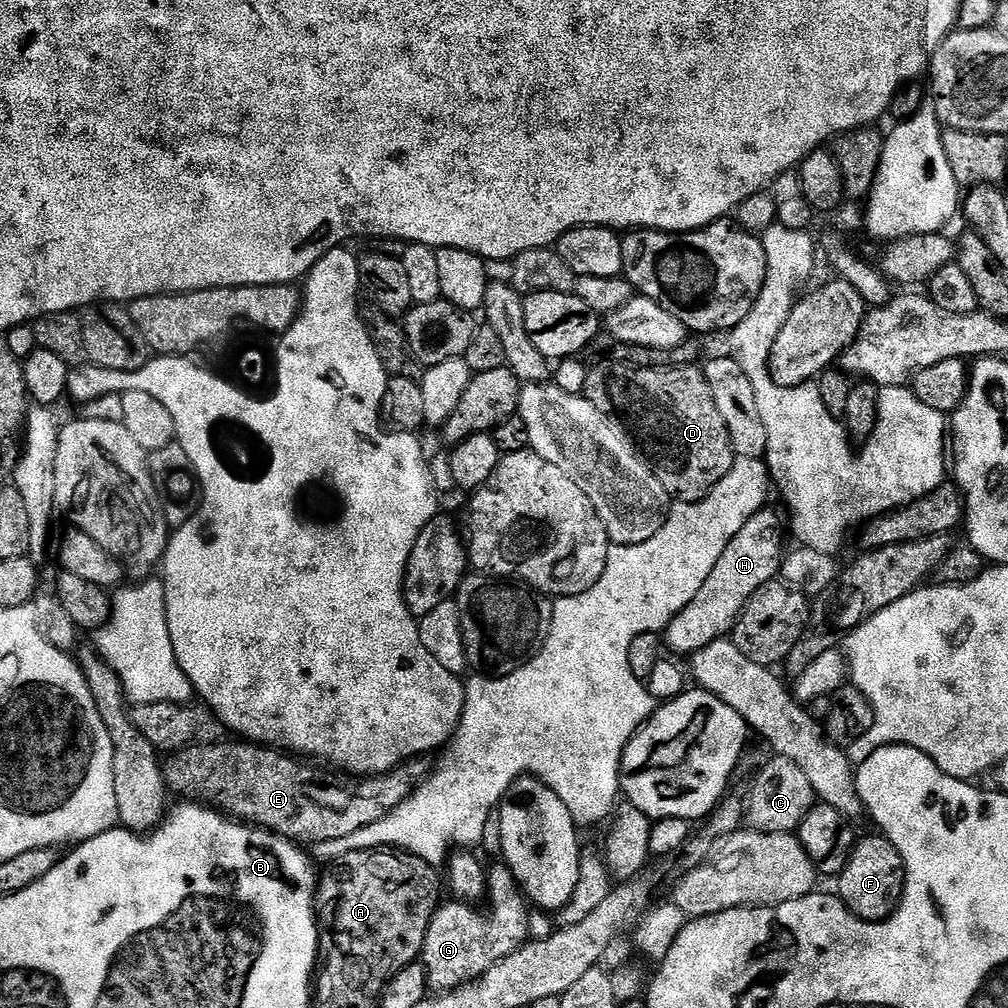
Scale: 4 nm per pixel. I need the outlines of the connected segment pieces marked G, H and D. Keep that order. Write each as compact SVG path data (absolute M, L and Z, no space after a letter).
M497 862L493 867L491 865L487 871L488 912L479 912L476 909L479 907L468 902L451 902L452 904L444 902L432 915L424 939L422 963L425 972L428 973L428 987L437 993L461 988L464 984L476 980L482 974L486 974L490 966L519 950L530 939L529 905L516 884L514 874L503 862Z
M771 510L756 512L754 518L734 534L726 550L722 550L722 558L718 558L714 570L710 570L710 578L702 582L702 590L698 590L692 601L668 624L667 647L669 644L677 657L688 658L693 652L710 646L710 642L727 637L754 590L777 579L781 563L780 520Z
M600 364L588 372L584 380L582 394L602 414L620 421L630 433L649 464L656 471L656 477L662 482L665 493L673 496L673 501L681 504L693 504L704 496L708 496L726 478L737 455L732 450L730 434L726 430L726 422L722 422L722 414L718 414L718 406L714 402L714 394L710 390L708 380L699 367L690 368L637 368L631 364Z

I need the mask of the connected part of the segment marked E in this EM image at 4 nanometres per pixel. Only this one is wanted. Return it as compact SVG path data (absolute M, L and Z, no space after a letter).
M193 742L188 747L171 753L162 764L164 783L175 795L177 792L180 798L215 808L217 812L239 823L276 832L279 836L284 836L301 846L334 842L334 838L346 838L354 834L354 830L362 830L386 818L386 814L393 812L430 772L427 759L417 758L399 764L397 768L391 768L388 772L381 772L378 776L356 779L351 775L337 774L327 767L305 762L295 755L271 746L251 742L220 743Z

